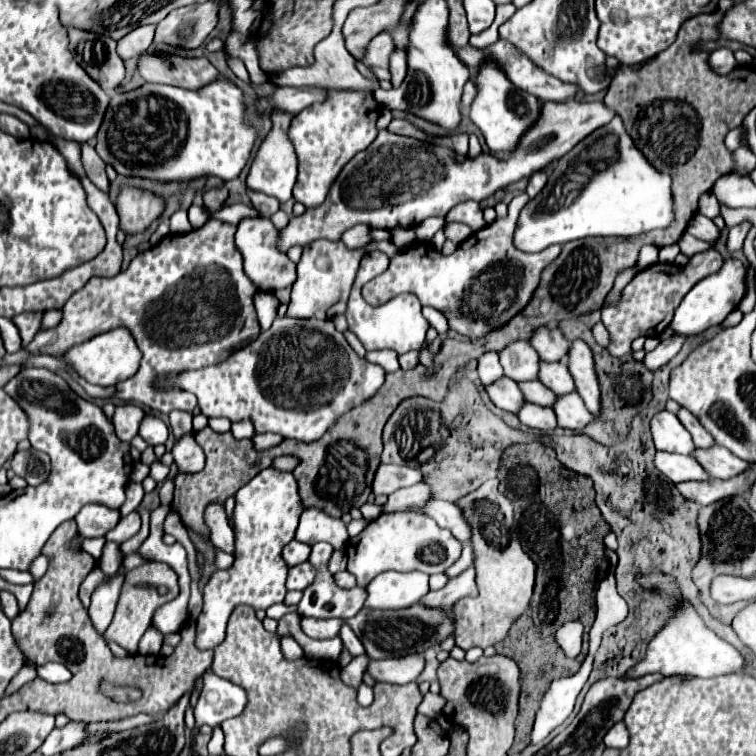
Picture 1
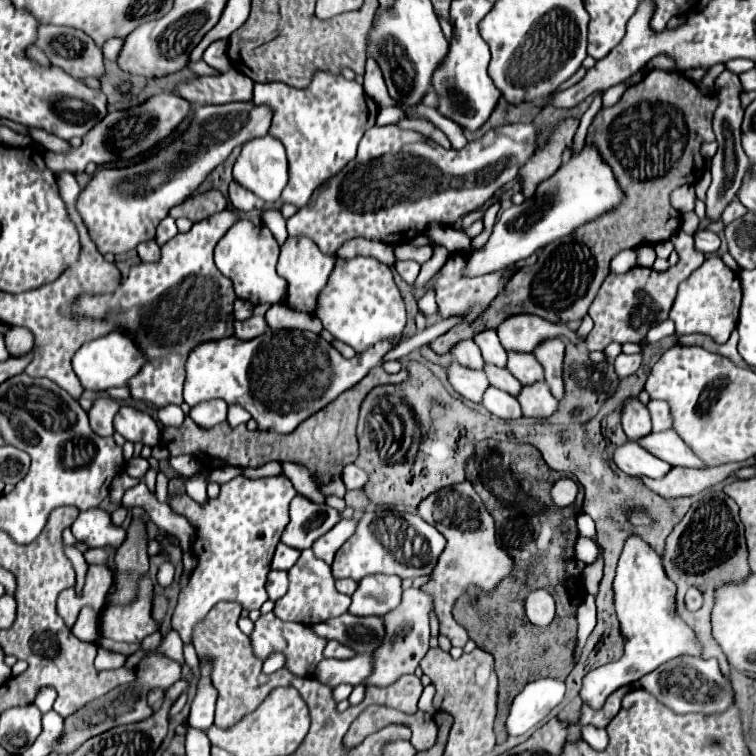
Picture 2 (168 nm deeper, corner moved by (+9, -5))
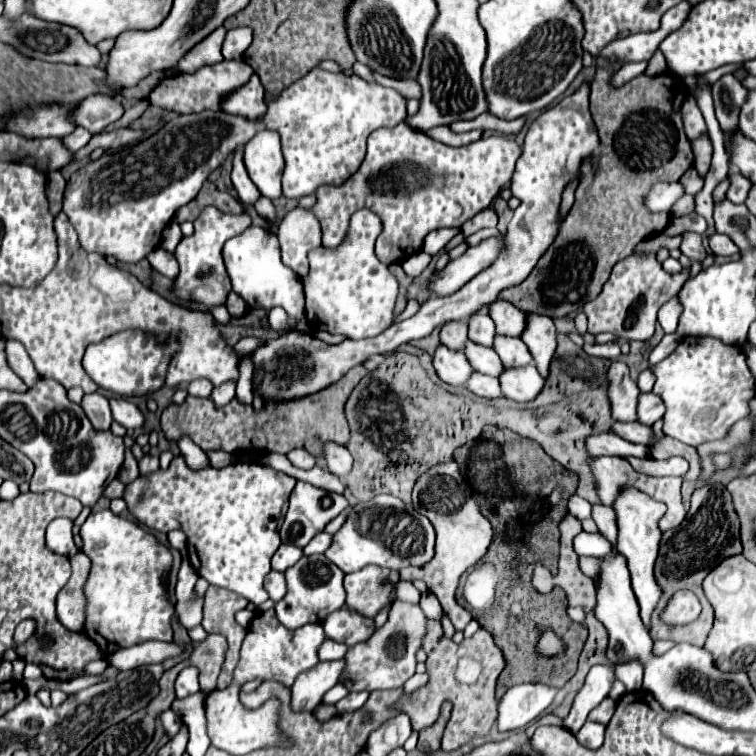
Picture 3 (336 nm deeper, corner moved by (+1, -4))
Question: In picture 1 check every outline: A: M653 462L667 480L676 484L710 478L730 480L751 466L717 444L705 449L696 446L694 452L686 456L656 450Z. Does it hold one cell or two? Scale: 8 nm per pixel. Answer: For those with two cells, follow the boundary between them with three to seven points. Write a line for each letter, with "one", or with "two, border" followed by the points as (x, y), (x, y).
A: two, border (689, 455), (698, 462), (710, 477)

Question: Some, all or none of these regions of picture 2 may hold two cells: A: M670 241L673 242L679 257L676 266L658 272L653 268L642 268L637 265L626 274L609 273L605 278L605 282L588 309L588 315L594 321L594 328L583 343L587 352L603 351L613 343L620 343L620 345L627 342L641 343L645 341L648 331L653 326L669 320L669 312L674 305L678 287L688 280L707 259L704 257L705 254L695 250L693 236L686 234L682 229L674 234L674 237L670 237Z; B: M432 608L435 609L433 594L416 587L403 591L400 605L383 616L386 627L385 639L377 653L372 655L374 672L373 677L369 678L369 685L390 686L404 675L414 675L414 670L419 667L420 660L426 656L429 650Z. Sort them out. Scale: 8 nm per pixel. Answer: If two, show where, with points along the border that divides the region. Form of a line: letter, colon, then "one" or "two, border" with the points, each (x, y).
A: one
B: one

